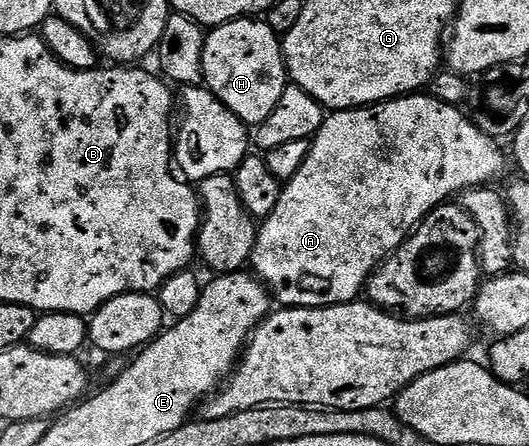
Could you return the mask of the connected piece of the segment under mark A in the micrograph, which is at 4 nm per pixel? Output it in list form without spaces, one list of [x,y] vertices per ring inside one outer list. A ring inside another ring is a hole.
[[[408,95],[395,97],[392,101],[383,101],[380,105],[367,105],[364,109],[340,109],[324,116],[323,126],[316,131],[309,151],[309,159],[301,163],[301,171],[293,175],[282,186],[277,207],[258,226],[258,237],[255,249],[251,253],[250,268],[254,276],[258,277],[267,286],[272,298],[280,306],[298,307],[301,309],[323,309],[327,305],[349,305],[364,292],[369,278],[375,270],[391,256],[395,250],[403,246],[404,241],[415,232],[423,218],[435,210],[438,205],[444,204],[454,195],[461,195],[467,189],[478,189],[490,186],[503,173],[509,157],[499,150],[500,142],[482,133],[475,126],[474,120],[460,106],[448,105],[434,95]]]

